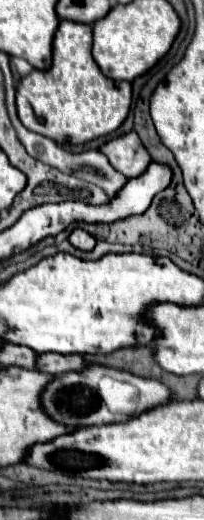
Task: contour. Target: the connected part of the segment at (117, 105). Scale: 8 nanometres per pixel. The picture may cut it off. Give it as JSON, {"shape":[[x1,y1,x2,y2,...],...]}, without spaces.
{"shape":[[59,21,59,27,53,37,53,63,49,69,39,71,33,69,29,75,25,75,17,85,17,115,21,123,43,137,49,137,57,143,87,143,97,137,113,133,127,117,131,107,131,83,127,81,113,81,107,79,99,67,93,63,91,57,91,25,85,23,71,23,71,21]]}

